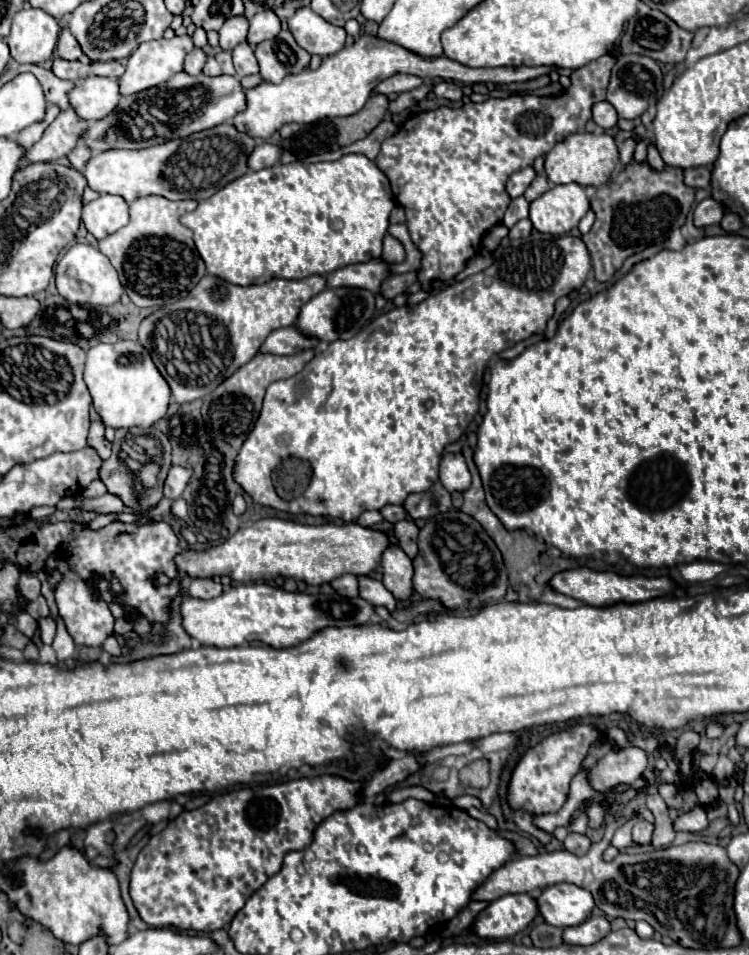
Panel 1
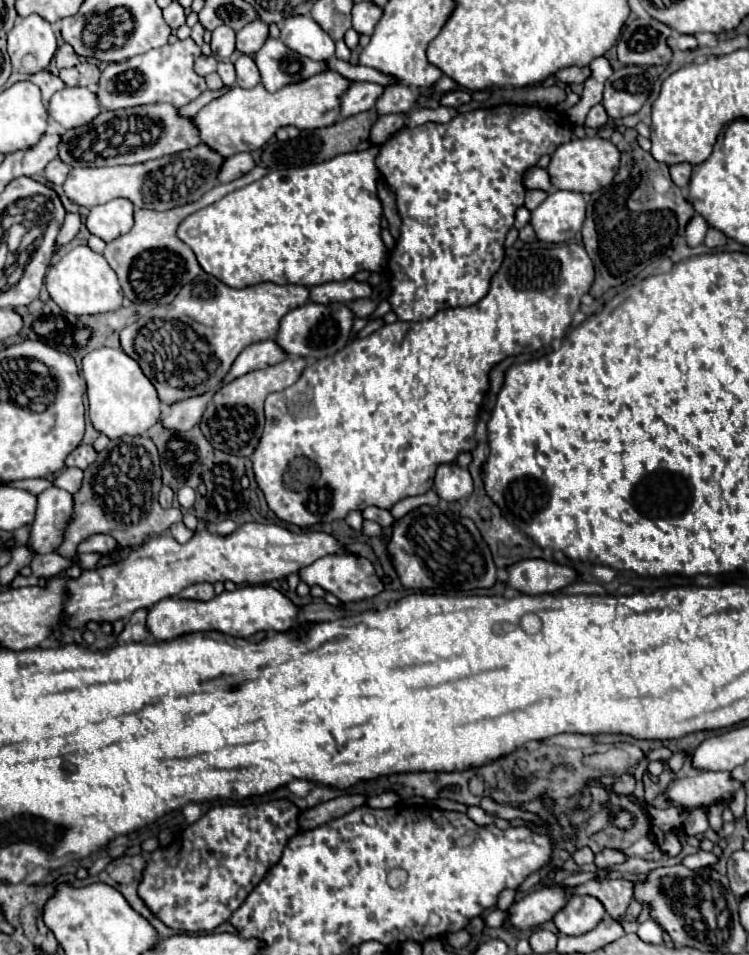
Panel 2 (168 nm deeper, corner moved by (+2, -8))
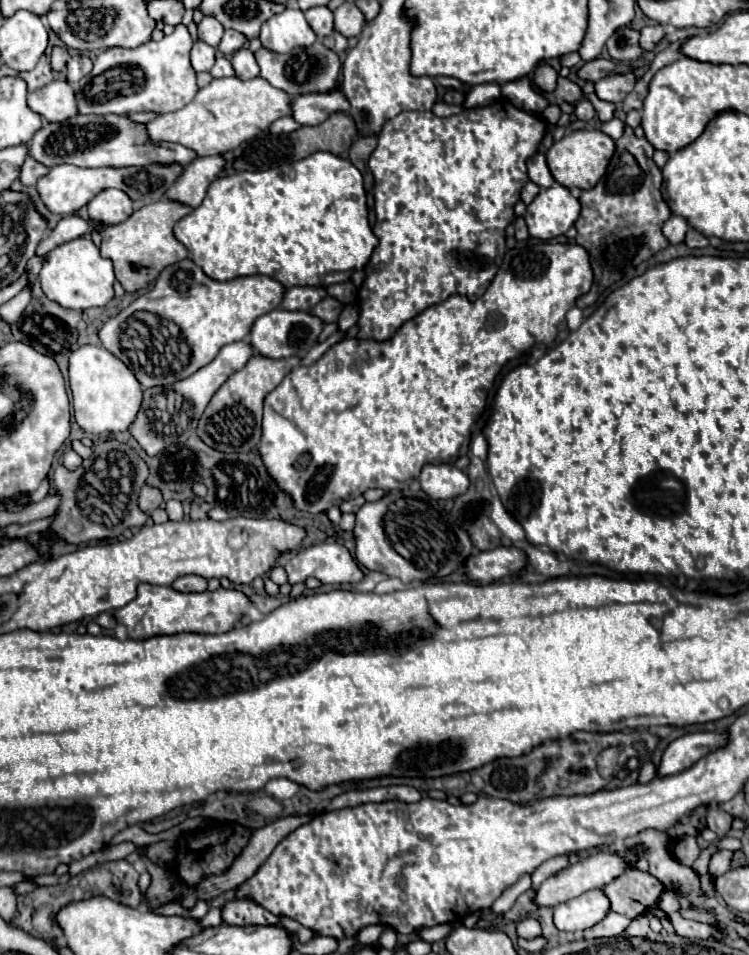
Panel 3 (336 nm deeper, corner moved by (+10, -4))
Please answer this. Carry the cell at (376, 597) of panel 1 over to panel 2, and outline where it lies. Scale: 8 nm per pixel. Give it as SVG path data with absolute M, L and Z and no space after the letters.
M328 555L328 557L322 557L318 561L314 561L310 567L304 567L300 571L300 579L304 583L308 583L310 587L312 585L320 585L324 587L326 591L334 593L340 601L344 603L350 603L350 601L366 601L366 599L372 599L376 597L378 593L384 591L384 585L380 581L380 577L376 575L372 563L364 557L352 557L352 555Z

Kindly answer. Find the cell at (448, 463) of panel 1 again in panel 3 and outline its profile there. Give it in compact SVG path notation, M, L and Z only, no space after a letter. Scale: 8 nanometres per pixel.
M424 465L420 473L420 485L432 499L452 499L468 489L468 477L456 465Z

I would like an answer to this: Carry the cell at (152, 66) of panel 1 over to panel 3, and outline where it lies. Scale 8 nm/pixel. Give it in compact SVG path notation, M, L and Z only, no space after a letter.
M176 25L172 35L160 41L148 41L134 49L110 47L98 55L94 69L74 83L78 113L82 115L126 115L130 111L170 113L182 109L196 95L196 73L190 65L190 49L194 41L186 25Z

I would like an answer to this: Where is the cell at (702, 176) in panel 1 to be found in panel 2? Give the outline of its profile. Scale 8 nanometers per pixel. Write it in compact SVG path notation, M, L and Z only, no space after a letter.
M678 163L678 165L672 165L670 167L670 175L672 175L672 181L682 187L684 191L688 189L690 185L690 175L692 175L692 165L690 163Z

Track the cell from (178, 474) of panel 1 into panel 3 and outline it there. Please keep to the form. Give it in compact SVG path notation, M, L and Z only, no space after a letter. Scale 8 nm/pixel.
M142 487L140 495L138 495L138 507L144 511L144 513L152 513L158 505L162 503L162 493L154 487Z

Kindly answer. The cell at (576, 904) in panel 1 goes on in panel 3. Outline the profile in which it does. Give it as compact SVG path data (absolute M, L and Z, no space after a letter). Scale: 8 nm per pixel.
M602 889L586 891L554 909L554 925L560 931L584 931L600 923L610 911L610 901Z

